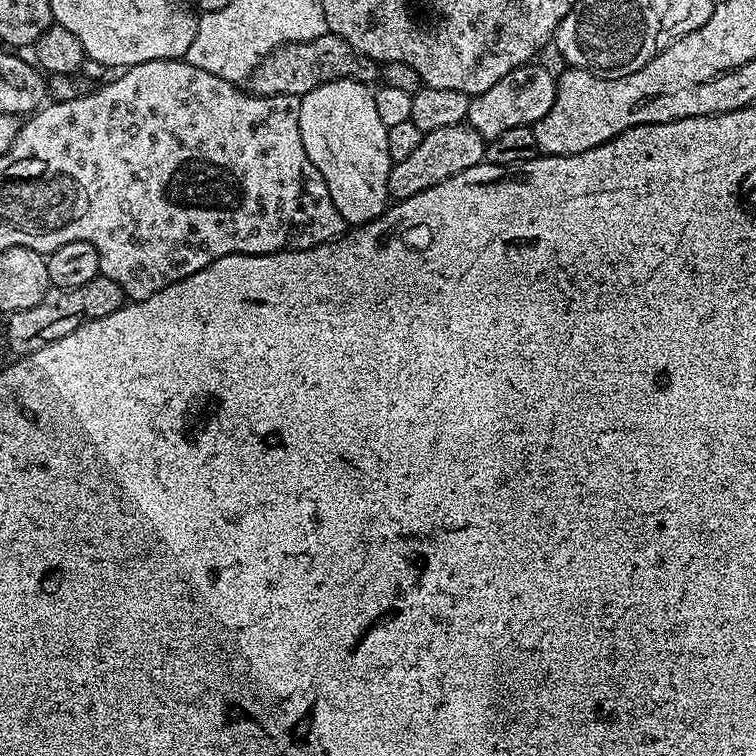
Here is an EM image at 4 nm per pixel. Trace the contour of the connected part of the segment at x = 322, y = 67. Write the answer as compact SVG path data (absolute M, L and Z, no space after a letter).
M325 34L297 44L284 44L266 57L246 81L247 91L254 96L305 96L310 90L335 80L356 80L371 85L378 76L378 64L360 55L343 40Z

